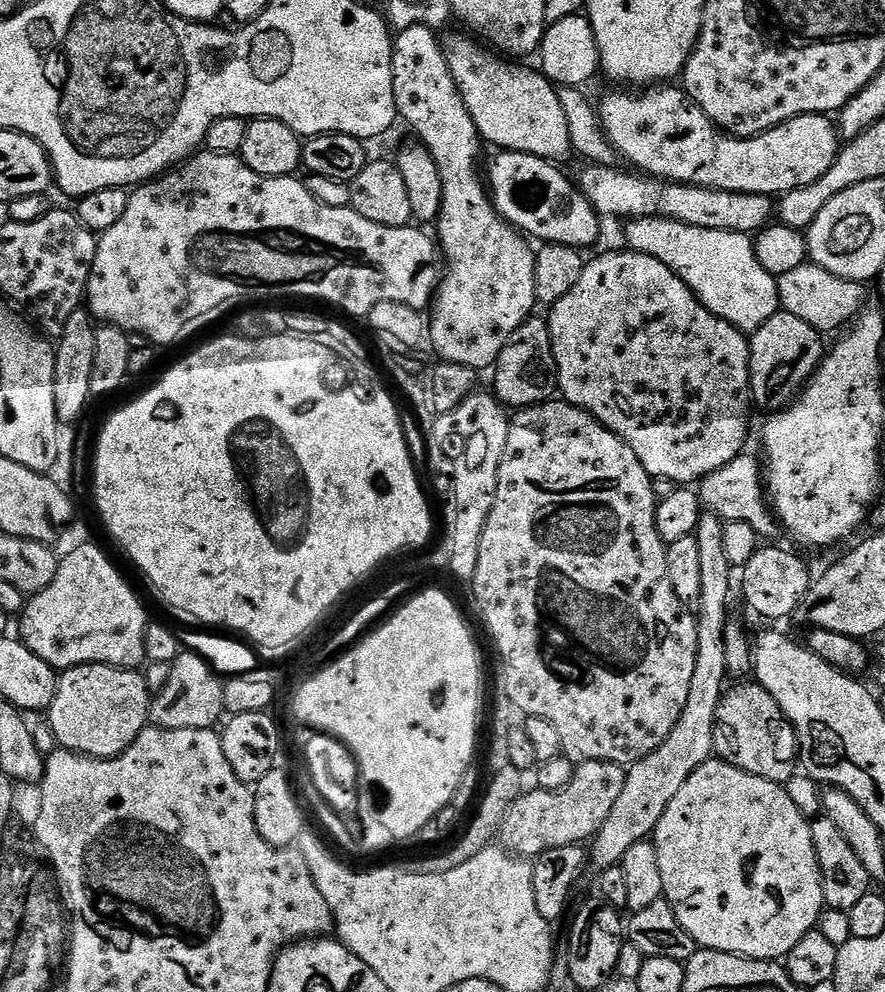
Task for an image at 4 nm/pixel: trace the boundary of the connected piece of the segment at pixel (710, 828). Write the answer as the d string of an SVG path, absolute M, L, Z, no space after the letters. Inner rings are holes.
M710 759L702 766L698 766L698 770L690 774L690 778L686 778L682 790L678 790L674 798L670 798L670 806L666 806L658 822L654 833L654 843L658 854L658 867L662 869L663 899L667 900L674 910L678 922L682 922L682 930L686 930L686 934L690 934L690 938L694 938L694 942L701 949L710 952L728 952L732 956L744 956L748 960L780 962L788 957L790 950L794 950L794 946L798 946L798 942L802 942L807 932L817 927L820 913L826 908L809 817L803 816L798 806L794 806L787 787L783 783L744 773L724 760Z

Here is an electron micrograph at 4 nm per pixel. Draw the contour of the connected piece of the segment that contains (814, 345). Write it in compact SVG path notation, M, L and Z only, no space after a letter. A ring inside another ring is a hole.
M779 311L750 336L750 358L748 359L748 372L752 376L750 385L750 400L753 405L765 408L765 413L771 414L787 407L803 391L804 385L811 380L820 367L820 361L826 355L826 344L823 344L821 333L814 330L802 318L794 318L794 314L786 311Z

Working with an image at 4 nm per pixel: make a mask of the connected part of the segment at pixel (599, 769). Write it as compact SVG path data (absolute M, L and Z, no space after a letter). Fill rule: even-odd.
M599 760L576 765L574 778L570 778L562 790L551 792L533 787L525 791L516 799L514 806L510 806L500 824L499 843L521 858L535 858L547 848L591 841L602 822L610 818L610 810L614 810L614 802L618 802L627 777L628 773L621 765Z

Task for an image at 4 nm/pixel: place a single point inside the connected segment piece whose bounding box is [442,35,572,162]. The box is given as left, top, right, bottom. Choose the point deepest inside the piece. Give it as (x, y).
(517, 109)

